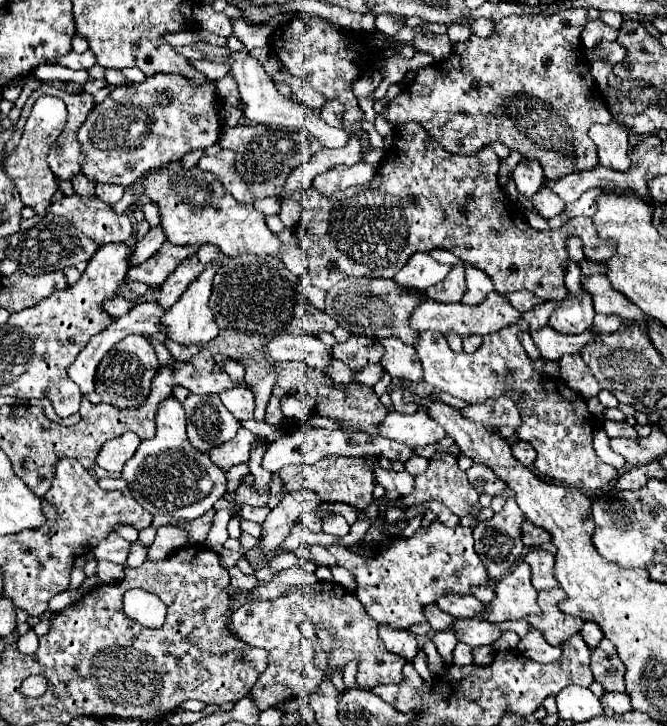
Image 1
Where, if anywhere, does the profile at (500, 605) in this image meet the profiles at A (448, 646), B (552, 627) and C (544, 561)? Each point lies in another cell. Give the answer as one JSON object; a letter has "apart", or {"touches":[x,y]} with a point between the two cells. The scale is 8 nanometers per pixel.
{"A":"apart","B":{"touches":[537,605]},"C":{"touches":[530,575]}}

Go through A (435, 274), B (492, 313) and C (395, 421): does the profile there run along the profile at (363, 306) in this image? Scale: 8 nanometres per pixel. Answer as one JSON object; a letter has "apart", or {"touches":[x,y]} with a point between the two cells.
{"A":{"touches":[407,286]},"B":{"touches":[412,315]},"C":"apart"}

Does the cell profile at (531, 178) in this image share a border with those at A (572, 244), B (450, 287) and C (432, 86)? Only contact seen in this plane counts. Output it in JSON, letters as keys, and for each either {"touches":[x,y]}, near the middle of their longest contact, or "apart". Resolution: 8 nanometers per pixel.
{"A":"apart","B":"apart","C":{"touches":[539,165]}}

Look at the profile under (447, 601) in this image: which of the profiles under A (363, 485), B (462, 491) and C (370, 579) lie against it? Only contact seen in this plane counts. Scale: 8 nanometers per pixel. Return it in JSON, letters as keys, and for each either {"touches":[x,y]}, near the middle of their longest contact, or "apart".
{"A":"apart","B":"apart","C":{"touches":[453,593]}}

